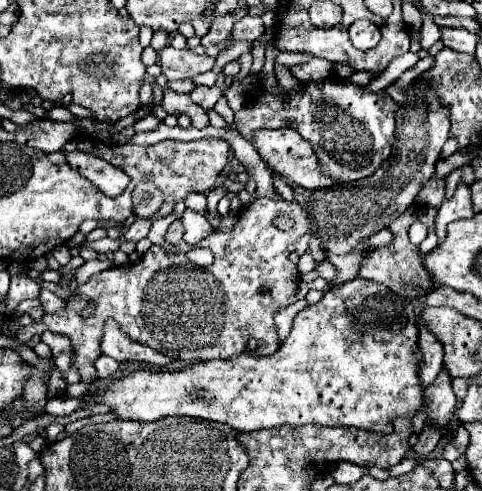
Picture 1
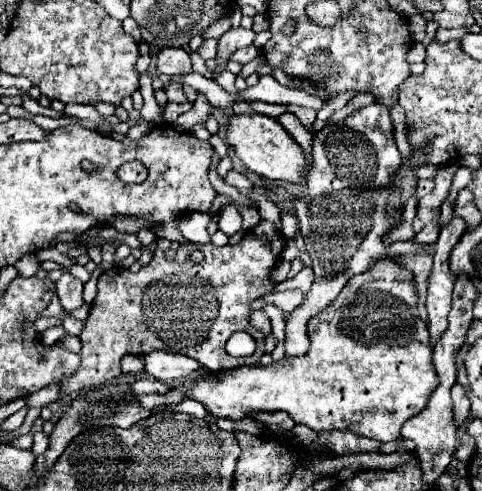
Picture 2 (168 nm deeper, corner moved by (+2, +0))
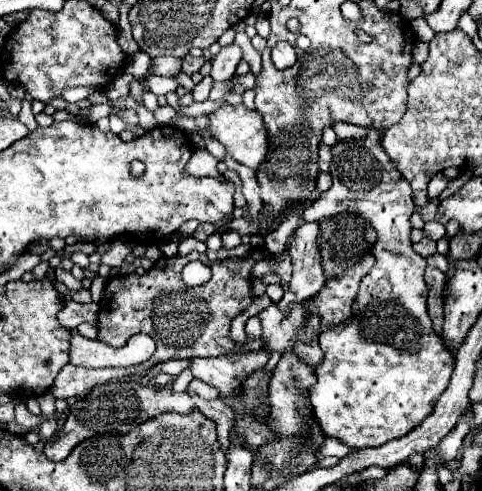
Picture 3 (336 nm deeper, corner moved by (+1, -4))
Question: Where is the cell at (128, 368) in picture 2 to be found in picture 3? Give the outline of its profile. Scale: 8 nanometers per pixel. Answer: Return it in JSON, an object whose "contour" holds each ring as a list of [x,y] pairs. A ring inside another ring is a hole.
{"contour":[[[185,359],[185,361],[165,361],[165,363],[159,363],[159,365],[155,365],[153,369],[161,369],[161,371],[165,371],[165,373],[169,373],[169,375],[173,375],[173,377],[177,377],[183,369],[187,369],[191,365],[191,359]]]}

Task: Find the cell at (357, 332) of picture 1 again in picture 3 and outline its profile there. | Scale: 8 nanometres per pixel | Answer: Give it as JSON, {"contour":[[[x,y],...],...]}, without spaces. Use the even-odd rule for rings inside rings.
{"contour":[[[369,129],[367,139],[339,141],[335,147],[331,147],[333,187],[303,213],[305,221],[321,221],[327,217],[337,217],[341,213],[357,213],[377,231],[377,243],[373,247],[375,265],[361,281],[351,319],[319,335],[319,345],[325,353],[325,359],[315,371],[317,383],[311,387],[313,411],[325,435],[335,437],[347,447],[355,449],[379,447],[415,429],[425,417],[433,413],[433,407],[441,393],[447,389],[451,373],[455,369],[453,353],[447,351],[443,339],[433,331],[431,319],[427,315],[427,285],[423,279],[427,263],[421,255],[413,251],[409,241],[409,217],[415,211],[411,185],[407,185],[407,181],[403,181],[403,177],[395,173],[395,167],[391,165],[391,161],[387,161],[387,153],[383,151],[379,141],[381,133]]]}

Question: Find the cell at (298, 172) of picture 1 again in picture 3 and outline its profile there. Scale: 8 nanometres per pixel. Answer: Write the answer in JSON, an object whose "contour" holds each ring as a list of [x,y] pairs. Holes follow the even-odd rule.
{"contour":[[[223,103],[217,111],[207,115],[207,131],[213,139],[223,143],[225,151],[241,165],[247,165],[251,169],[257,169],[263,157],[267,155],[267,131],[263,127],[263,119],[257,111],[249,111],[245,105],[229,105]]]}

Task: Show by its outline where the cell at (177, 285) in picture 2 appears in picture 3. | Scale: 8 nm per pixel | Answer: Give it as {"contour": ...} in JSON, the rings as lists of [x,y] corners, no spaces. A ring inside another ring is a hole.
{"contour":[[[253,249],[245,259],[227,259],[221,263],[209,263],[207,257],[201,255],[201,261],[211,267],[213,277],[209,283],[201,287],[189,289],[181,279],[181,269],[195,261],[195,251],[185,257],[161,257],[153,269],[145,275],[130,274],[117,275],[107,281],[103,299],[99,301],[99,335],[97,339],[105,341],[113,347],[123,347],[129,337],[135,333],[149,333],[155,339],[157,351],[155,355],[137,367],[117,367],[117,369],[85,369],[85,367],[71,367],[63,369],[51,393],[57,399],[71,399],[85,391],[91,391],[95,385],[103,385],[111,379],[119,379],[125,375],[139,375],[145,369],[169,361],[169,359],[191,359],[191,357],[219,357],[231,351],[241,351],[237,343],[229,339],[229,323],[235,315],[245,311],[251,303],[251,267],[263,259],[263,249]]]}

